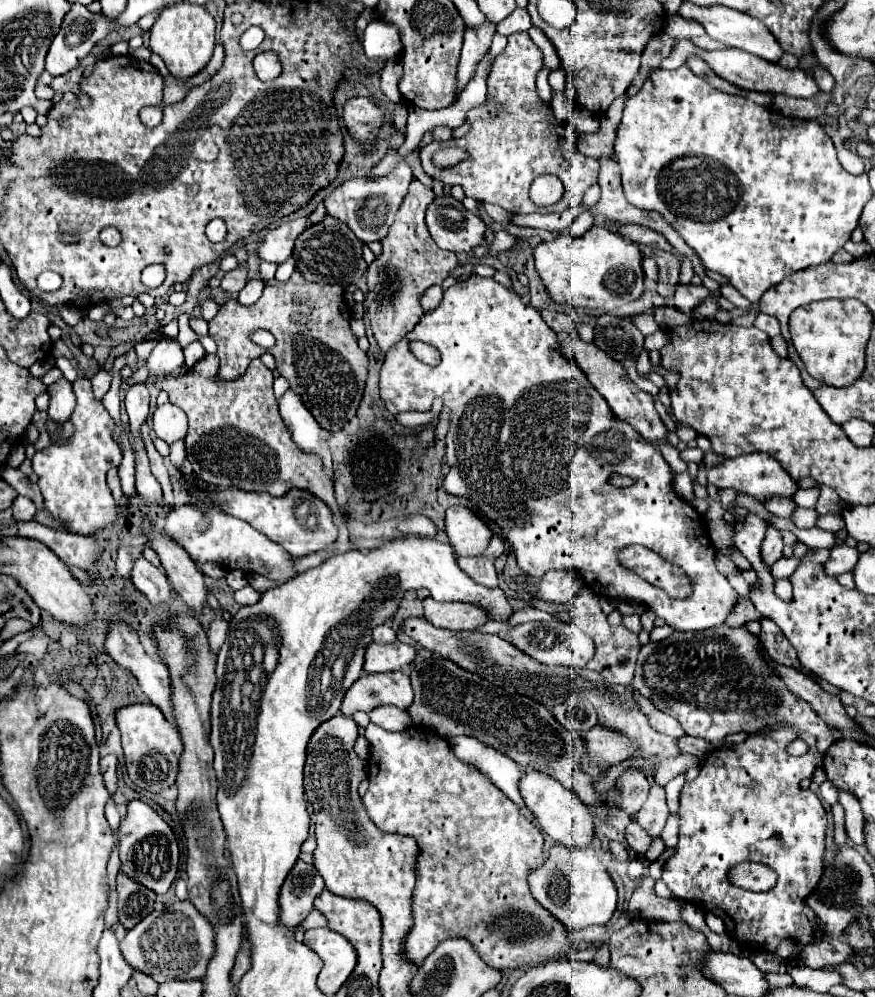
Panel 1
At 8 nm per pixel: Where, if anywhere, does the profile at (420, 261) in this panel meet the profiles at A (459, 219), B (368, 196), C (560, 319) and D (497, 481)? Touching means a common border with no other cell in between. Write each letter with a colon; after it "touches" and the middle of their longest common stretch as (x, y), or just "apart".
A: touches (431, 235)
B: touches (397, 210)
C: apart
D: touches (407, 333)

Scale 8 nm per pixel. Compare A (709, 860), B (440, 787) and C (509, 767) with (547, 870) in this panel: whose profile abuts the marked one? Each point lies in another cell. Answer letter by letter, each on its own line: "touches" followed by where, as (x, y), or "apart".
A: apart
B: touches (538, 902)
C: apart

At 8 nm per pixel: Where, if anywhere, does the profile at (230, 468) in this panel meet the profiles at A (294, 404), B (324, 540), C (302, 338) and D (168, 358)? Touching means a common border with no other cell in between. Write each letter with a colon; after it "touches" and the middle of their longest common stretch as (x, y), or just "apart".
A: touches (291, 433)
B: touches (283, 495)
C: touches (234, 378)
D: touches (166, 375)

